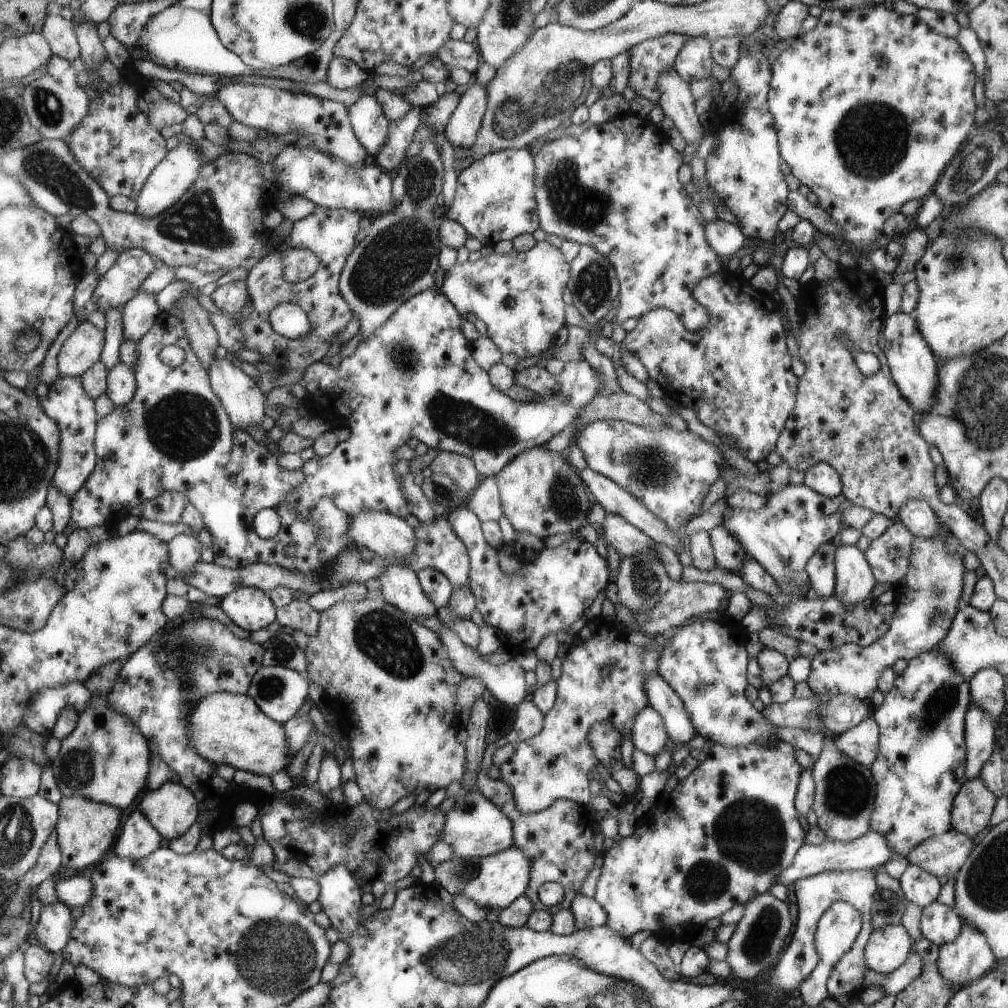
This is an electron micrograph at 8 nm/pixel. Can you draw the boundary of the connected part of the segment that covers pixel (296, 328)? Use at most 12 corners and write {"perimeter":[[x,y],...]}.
{"perimeter":[[279,304],[268,320],[273,332],[289,340],[305,336],[305,312]]}

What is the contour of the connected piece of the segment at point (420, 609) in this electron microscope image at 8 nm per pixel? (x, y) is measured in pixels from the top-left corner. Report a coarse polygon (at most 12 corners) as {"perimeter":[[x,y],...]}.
{"perimeter":[[391,565],[377,593],[404,613],[429,617],[436,606],[418,576]]}

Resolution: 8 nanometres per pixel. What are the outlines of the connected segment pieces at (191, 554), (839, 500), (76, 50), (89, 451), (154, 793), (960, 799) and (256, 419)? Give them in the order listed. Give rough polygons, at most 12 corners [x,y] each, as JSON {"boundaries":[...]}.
{"boundaries":[[[177,534],[169,540],[169,564],[187,580],[201,562],[197,538]],[[787,484],[719,526],[794,599],[850,503]],[[49,15],[43,33],[69,62],[82,48],[72,19]],[[81,377],[41,400],[62,430],[53,487],[73,498],[98,466],[95,400]],[[175,780],[145,791],[136,808],[162,839],[186,837],[194,795]],[[979,776],[953,801],[955,832],[972,838],[990,825],[997,796]],[[228,359],[206,370],[231,426],[259,426],[265,398]]]}

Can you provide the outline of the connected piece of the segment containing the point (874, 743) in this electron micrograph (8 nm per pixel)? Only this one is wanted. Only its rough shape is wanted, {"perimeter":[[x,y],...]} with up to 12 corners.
{"perimeter":[[873,718],[835,735],[839,750],[870,767],[878,757]]}

